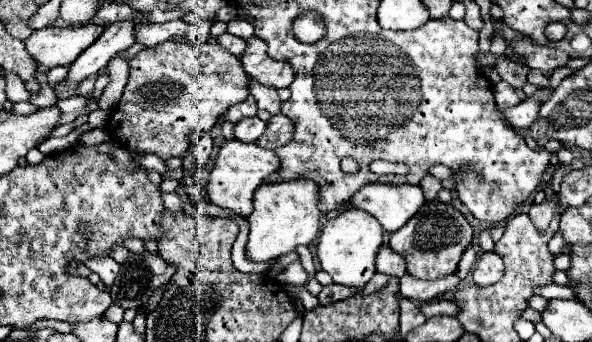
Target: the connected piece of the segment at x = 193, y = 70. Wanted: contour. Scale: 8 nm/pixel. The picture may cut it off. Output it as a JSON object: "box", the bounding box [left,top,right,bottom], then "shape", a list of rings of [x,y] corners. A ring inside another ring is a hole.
{"box":[107,42,253,160],"shape":[[[163,42],[155,48],[141,50],[133,60],[129,60],[131,74],[125,86],[125,92],[119,100],[119,106],[113,108],[107,124],[107,132],[111,138],[117,136],[117,142],[127,146],[133,152],[153,152],[161,160],[171,156],[185,156],[189,148],[189,136],[193,132],[207,132],[213,128],[215,120],[219,120],[233,104],[243,102],[251,92],[249,86],[253,78],[243,70],[241,60],[227,52],[221,44],[187,44],[187,42]]]}

